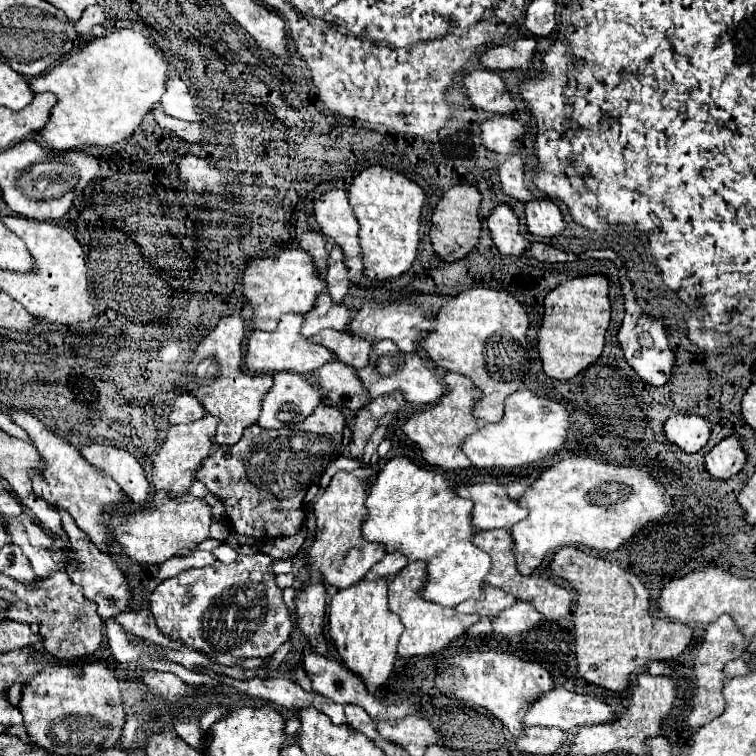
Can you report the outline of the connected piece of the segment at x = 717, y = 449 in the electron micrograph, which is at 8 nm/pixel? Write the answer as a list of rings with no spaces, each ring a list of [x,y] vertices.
[[[726,436],[706,454],[704,468],[714,478],[730,478],[744,468],[746,460],[748,454],[742,448],[742,440],[736,436]]]

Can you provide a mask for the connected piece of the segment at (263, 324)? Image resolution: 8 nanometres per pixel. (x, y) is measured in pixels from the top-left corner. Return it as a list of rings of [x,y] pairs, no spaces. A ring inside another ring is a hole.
[[[284,250],[276,256],[254,260],[244,270],[244,296],[254,306],[254,330],[272,332],[280,316],[286,312],[306,314],[314,308],[320,292],[326,290],[326,282],[314,266],[314,260],[304,250]]]

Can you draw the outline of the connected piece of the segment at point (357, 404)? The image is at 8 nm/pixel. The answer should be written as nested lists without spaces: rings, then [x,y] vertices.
[[[338,360],[328,362],[320,370],[316,370],[316,378],[320,390],[338,408],[344,406],[350,410],[360,410],[370,400],[368,390],[360,384],[356,368],[344,362]]]

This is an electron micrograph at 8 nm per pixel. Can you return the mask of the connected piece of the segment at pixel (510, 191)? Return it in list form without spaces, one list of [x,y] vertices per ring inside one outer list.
[[[518,154],[510,156],[502,168],[500,168],[500,184],[504,194],[528,202],[534,200],[534,192],[530,188],[526,188],[526,160]]]

